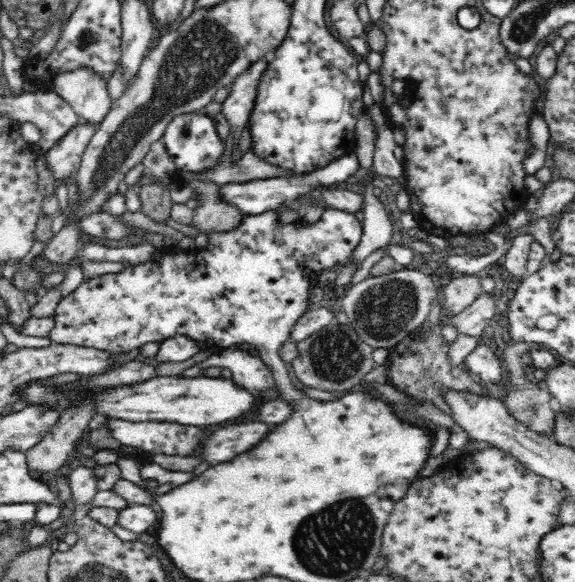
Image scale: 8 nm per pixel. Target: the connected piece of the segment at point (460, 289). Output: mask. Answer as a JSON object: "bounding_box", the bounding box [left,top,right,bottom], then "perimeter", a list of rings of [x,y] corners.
{"bounding_box":[443,275,482,314],"perimeter":[[[465,275],[452,278],[450,284],[443,288],[444,310],[446,314],[457,314],[471,307],[482,295],[481,278]]]}

